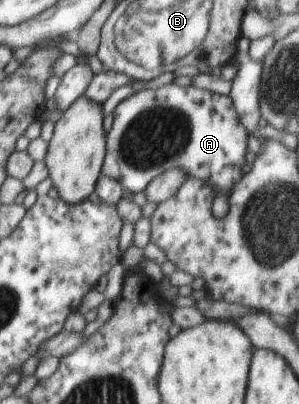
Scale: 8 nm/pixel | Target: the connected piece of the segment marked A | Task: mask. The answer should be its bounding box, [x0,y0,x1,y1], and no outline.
[102,83,246,218]

